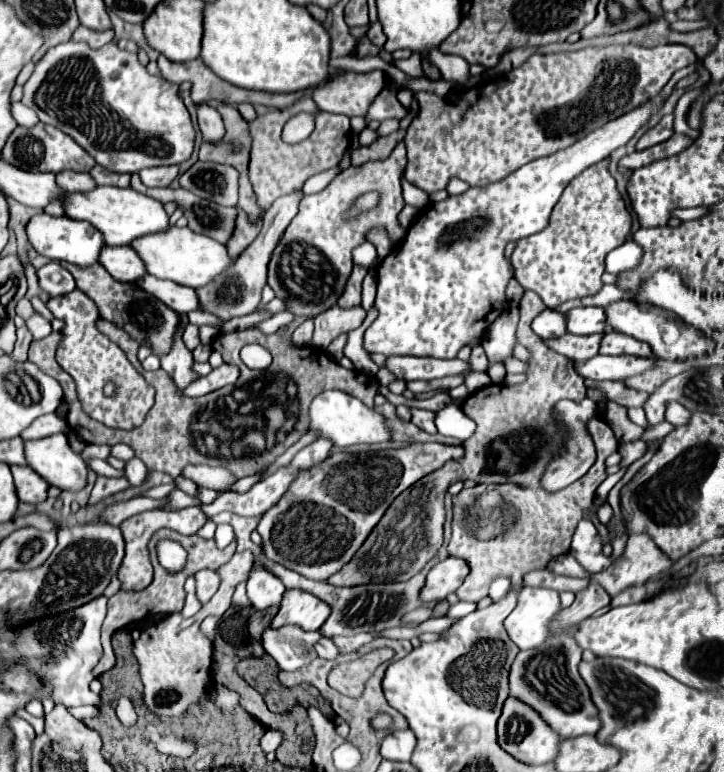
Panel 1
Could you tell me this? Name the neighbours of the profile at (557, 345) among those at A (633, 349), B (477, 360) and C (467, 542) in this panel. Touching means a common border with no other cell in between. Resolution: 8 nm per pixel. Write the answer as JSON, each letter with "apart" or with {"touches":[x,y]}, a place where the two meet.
{"A":{"touches":[600,343]},"B":"apart","C":{"touches":[557,352]}}

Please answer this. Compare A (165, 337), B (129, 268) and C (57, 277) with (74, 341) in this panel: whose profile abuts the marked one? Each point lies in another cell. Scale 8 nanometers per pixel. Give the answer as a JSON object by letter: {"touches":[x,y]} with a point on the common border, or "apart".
{"A":{"touches":[90,298]},"B":"apart","C":{"touches":[64,293]}}

